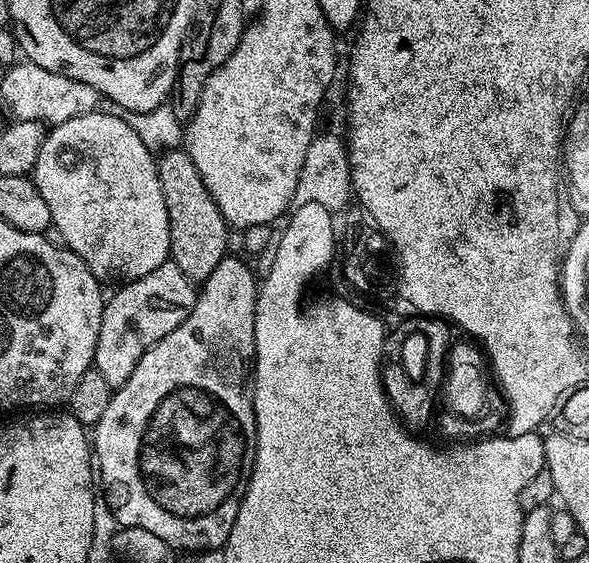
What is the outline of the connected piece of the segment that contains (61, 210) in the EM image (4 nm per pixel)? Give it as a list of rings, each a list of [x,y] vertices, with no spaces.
[[[99,109],[55,124],[45,134],[34,172],[36,188],[42,197],[46,197],[52,227],[59,233],[60,243],[73,251],[96,279],[141,279],[146,273],[154,273],[158,265],[169,262],[172,254],[170,221],[166,201],[162,201],[162,185],[158,181],[156,165],[153,152],[126,121]]]

